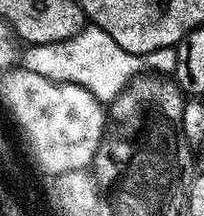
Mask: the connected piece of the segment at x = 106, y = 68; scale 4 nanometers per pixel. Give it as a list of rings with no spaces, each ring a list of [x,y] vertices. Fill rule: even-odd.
[[[88,24],[83,30],[79,30],[73,38],[67,38],[61,42],[50,44],[25,45],[22,50],[23,69],[30,72],[38,72],[38,76],[46,76],[55,82],[69,82],[86,88],[102,104],[113,102],[121,91],[128,86],[133,78],[137,77],[145,69],[159,72],[168,76],[176,69],[176,52],[173,47],[167,46],[156,50],[153,54],[138,54],[126,52],[126,48],[118,48],[113,38],[106,36],[102,28]],[[141,69],[141,70],[140,70]]]

